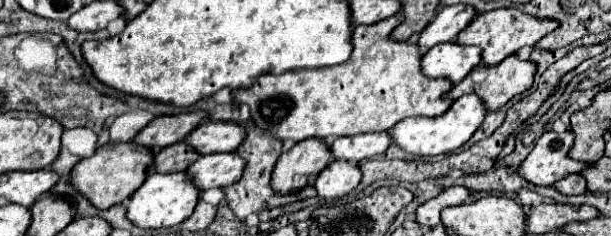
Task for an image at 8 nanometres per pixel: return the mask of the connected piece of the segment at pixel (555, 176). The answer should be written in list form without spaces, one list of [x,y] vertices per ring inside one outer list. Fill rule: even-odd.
[[[546,131],[526,157],[526,161],[520,165],[520,175],[526,177],[526,181],[534,185],[554,185],[562,177],[570,173],[580,173],[588,169],[588,163],[574,161],[566,153],[572,147],[574,133],[554,133]]]

